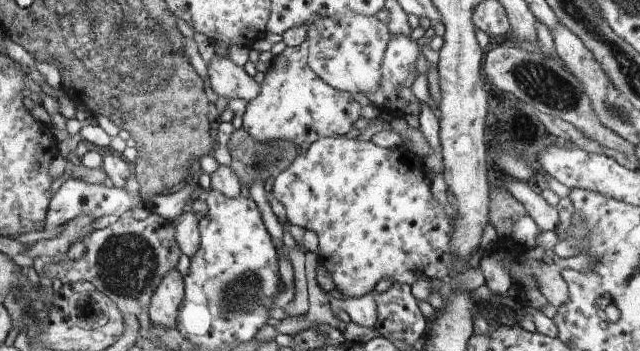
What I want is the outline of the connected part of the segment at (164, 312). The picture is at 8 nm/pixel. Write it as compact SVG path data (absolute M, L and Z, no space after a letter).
M177 268L169 270L156 287L148 309L151 325L173 328L184 298L184 277Z

